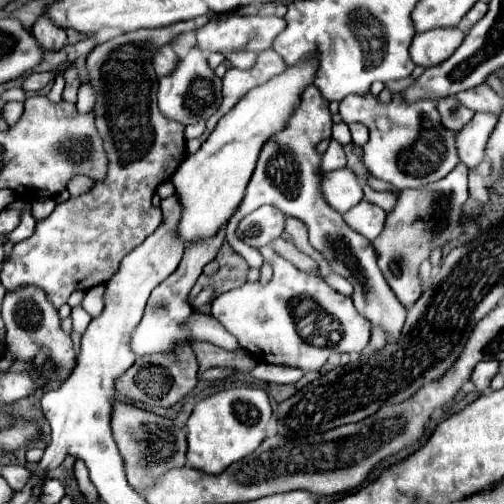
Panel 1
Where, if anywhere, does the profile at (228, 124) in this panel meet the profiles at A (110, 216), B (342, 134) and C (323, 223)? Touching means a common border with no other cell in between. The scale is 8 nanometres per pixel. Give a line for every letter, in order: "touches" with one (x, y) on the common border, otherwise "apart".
A: touches (178, 167)
B: apart
C: touches (250, 178)

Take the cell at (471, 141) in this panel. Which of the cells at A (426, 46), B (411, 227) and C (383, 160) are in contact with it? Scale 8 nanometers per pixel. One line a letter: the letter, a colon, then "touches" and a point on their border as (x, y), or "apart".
A: apart
B: touches (465, 165)
C: touches (456, 149)

